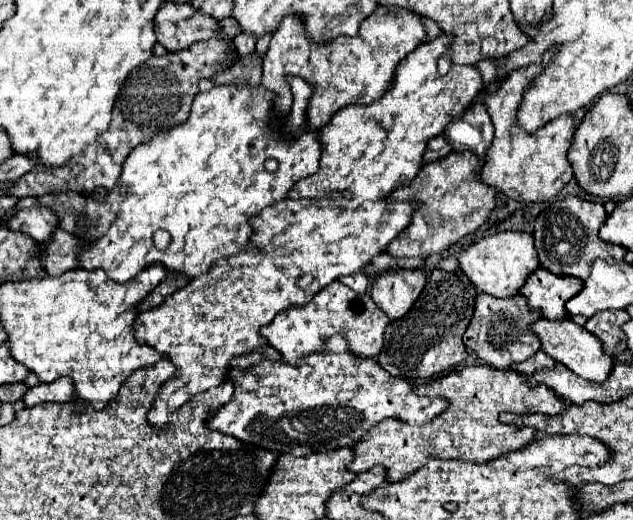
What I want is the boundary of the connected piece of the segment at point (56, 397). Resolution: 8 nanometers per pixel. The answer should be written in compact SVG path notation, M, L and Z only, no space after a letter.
M57 379L49 385L41 383L37 387L31 387L25 397L23 403L25 407L35 407L41 403L67 403L73 397L73 383L69 379Z

